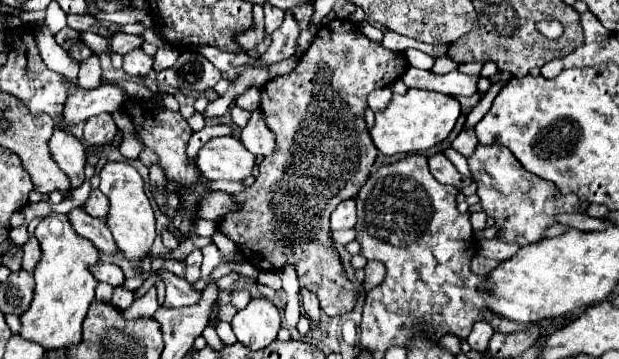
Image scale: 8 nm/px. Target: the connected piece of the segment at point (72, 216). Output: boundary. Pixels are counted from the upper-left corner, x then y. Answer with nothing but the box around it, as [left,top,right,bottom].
[67,207,119,255]

